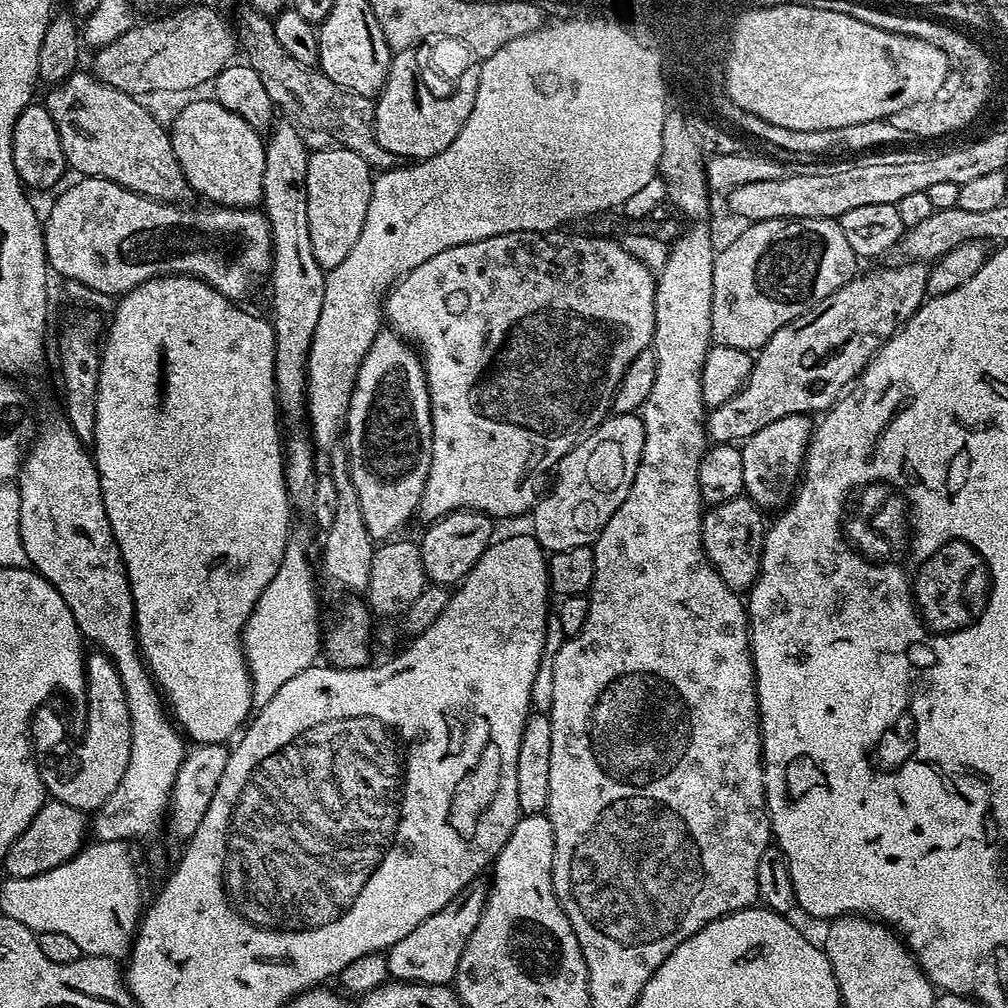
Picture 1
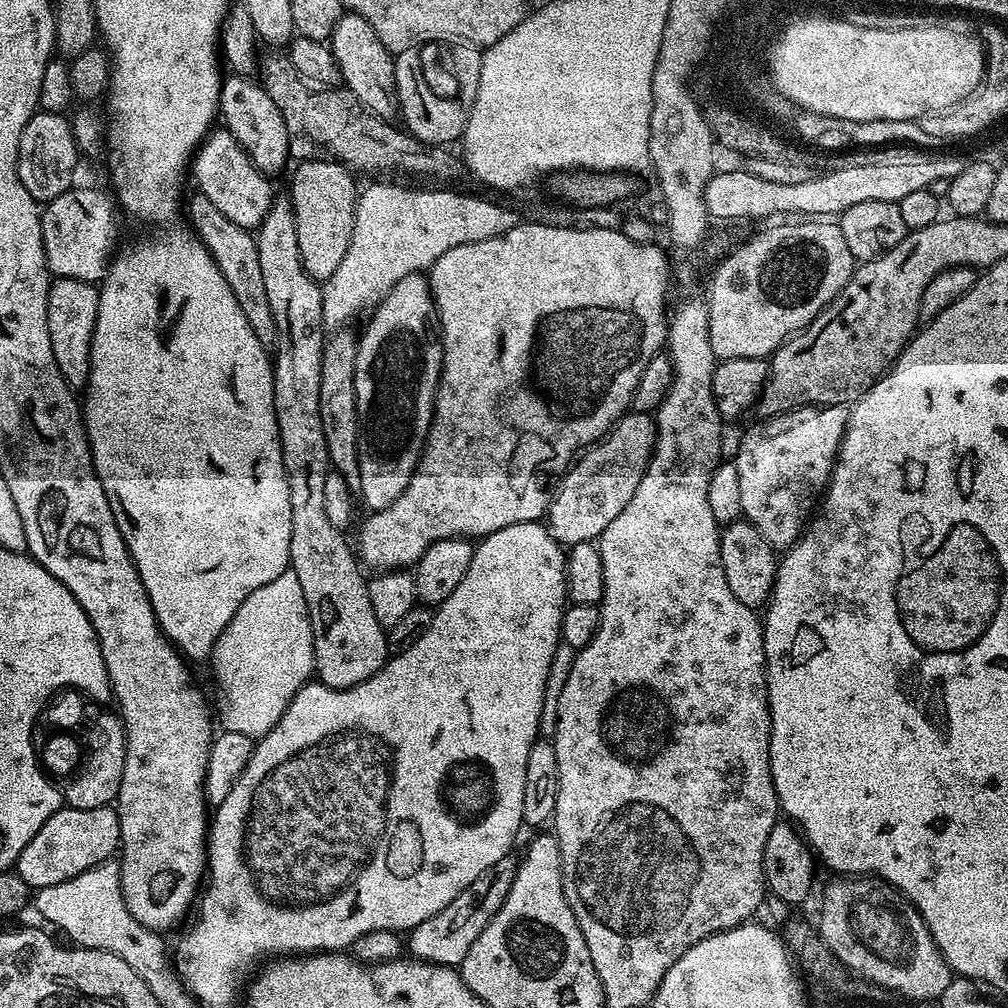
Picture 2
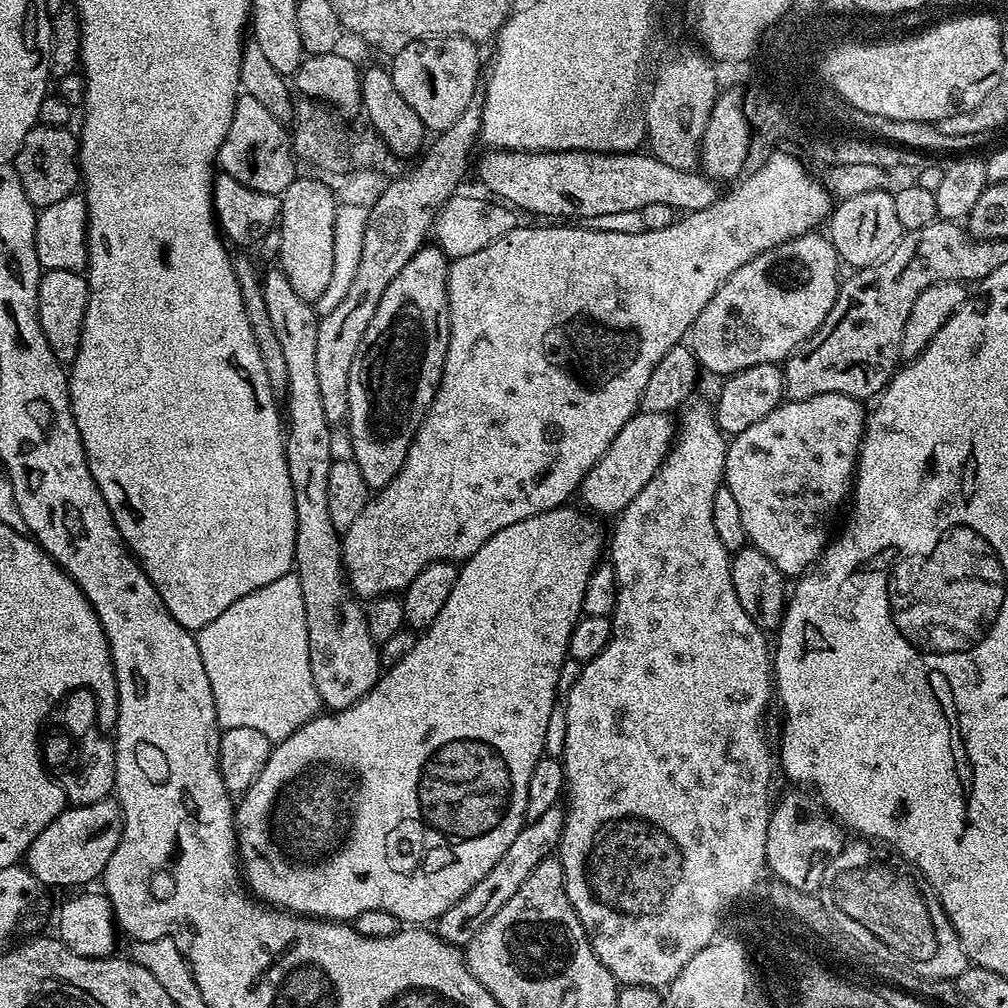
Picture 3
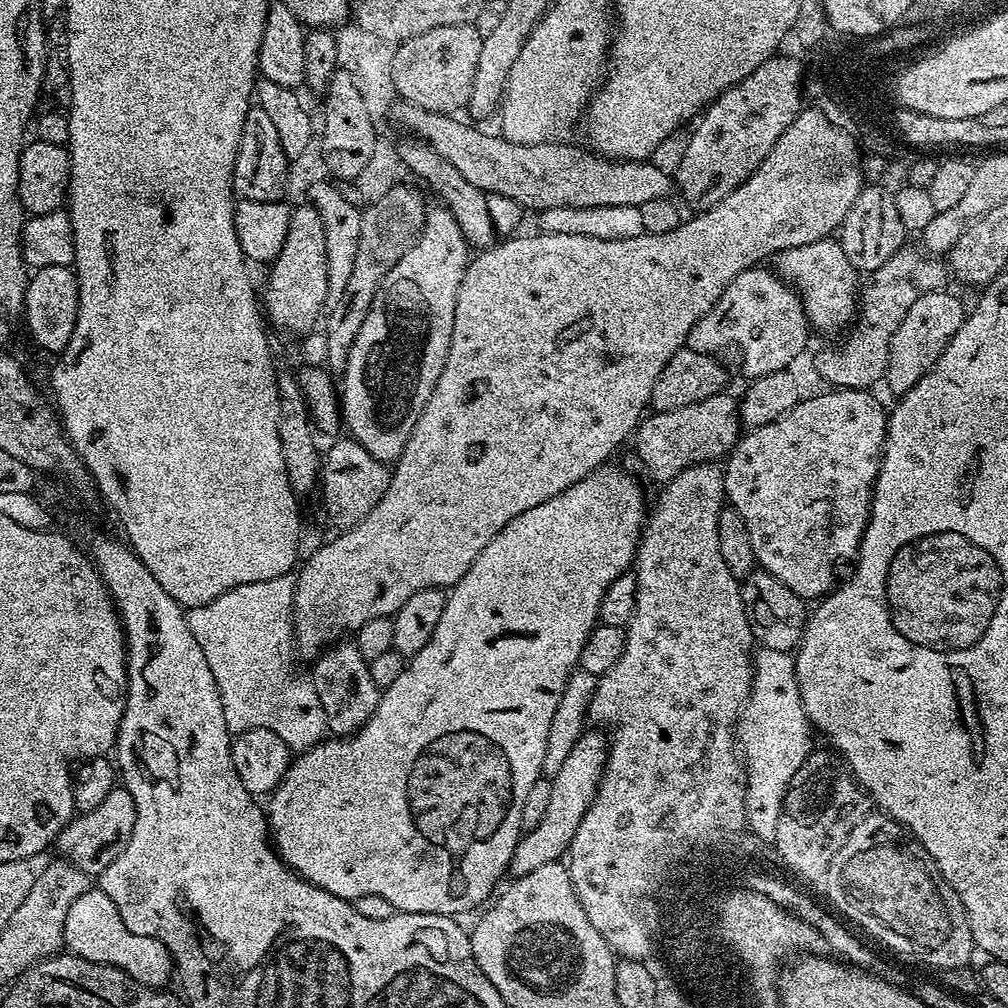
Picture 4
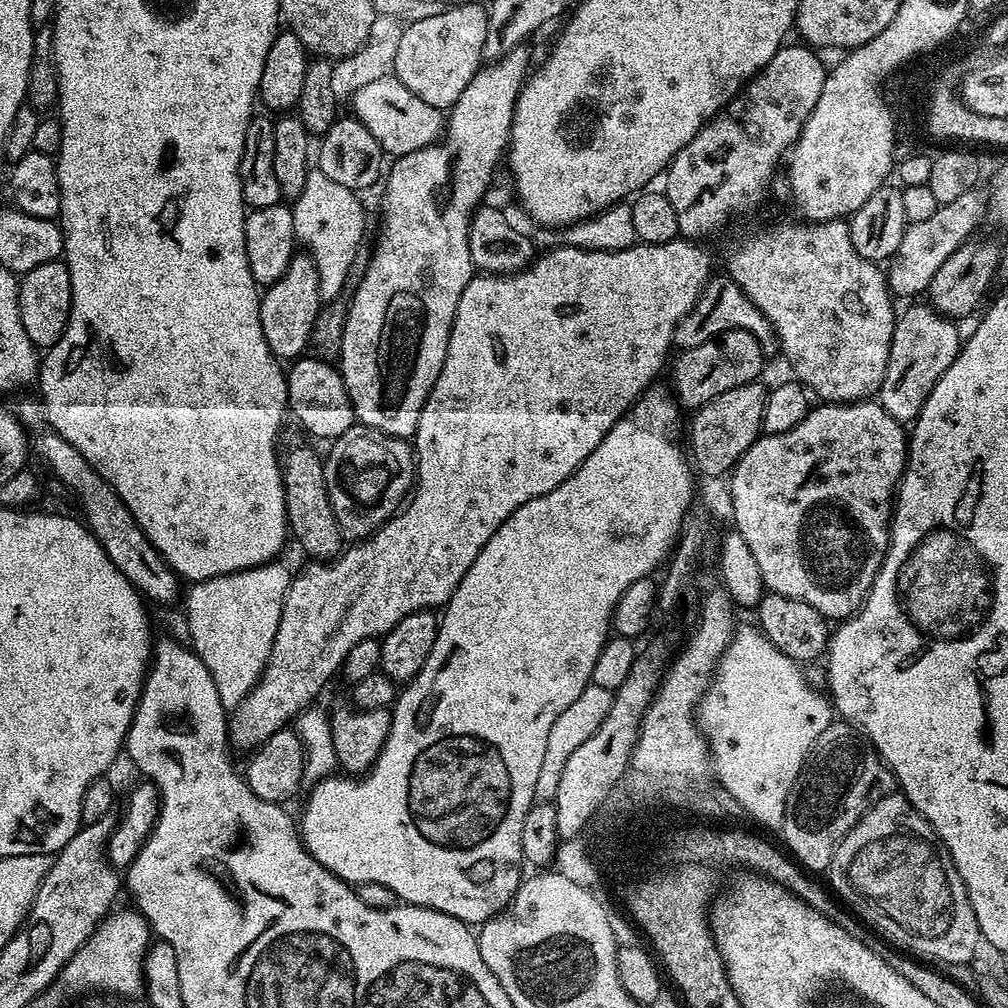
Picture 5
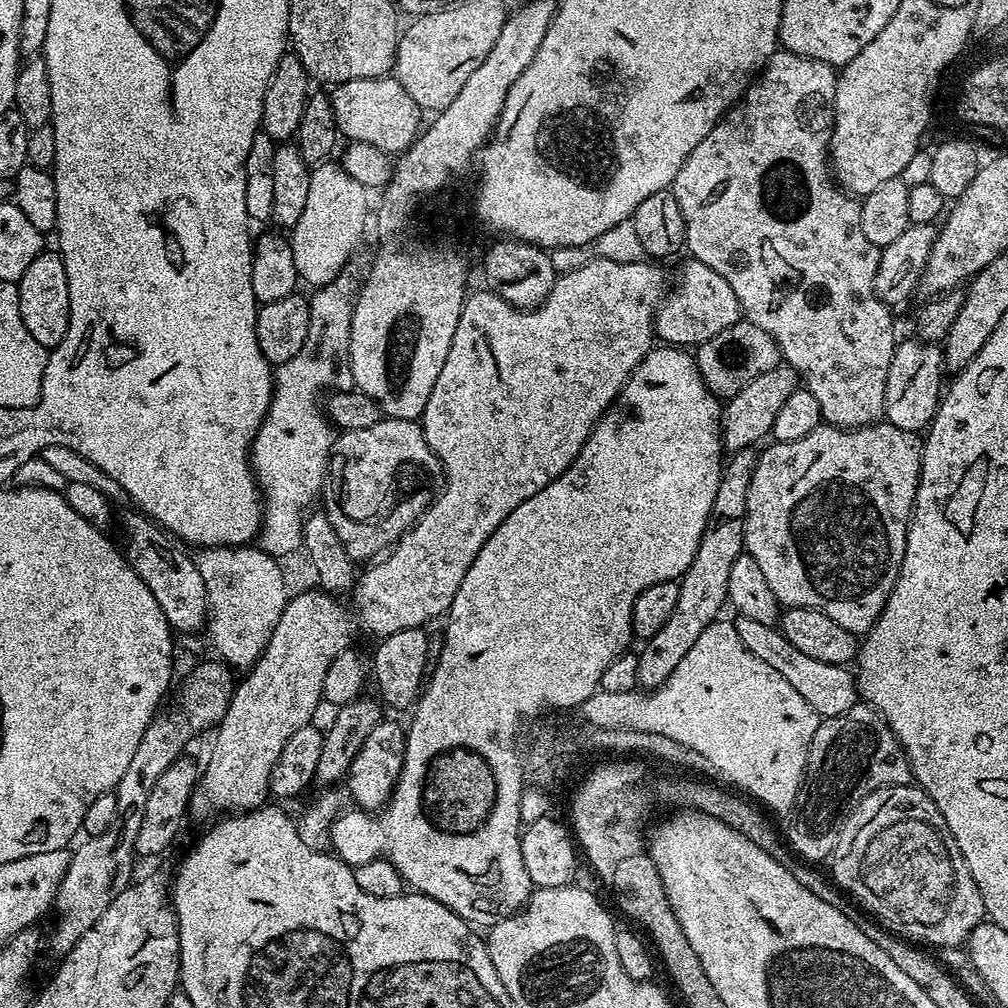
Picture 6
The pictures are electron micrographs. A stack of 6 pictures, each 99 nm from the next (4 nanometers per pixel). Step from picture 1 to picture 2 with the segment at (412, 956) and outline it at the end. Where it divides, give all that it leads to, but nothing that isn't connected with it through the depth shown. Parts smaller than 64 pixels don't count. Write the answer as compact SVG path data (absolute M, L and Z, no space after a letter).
M509 854L502 858L502 862L494 862L490 870L478 874L446 910L438 910L434 918L426 918L418 927L413 928L406 936L406 948L417 960L424 960L427 964L446 964L459 966L470 954L470 946L478 939L478 934L486 930L490 918L494 918L496 911L506 902L506 894L510 894L510 886L514 882L514 874L518 860L515 855Z

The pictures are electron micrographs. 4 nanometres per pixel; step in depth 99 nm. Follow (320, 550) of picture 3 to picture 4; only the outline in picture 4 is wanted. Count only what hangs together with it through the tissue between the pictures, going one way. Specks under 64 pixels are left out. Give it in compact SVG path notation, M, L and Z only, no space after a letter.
M337 642L324 649L315 657L310 679L318 698L322 702L322 710L326 714L328 732L336 738L348 738L359 728L370 722L370 716L380 701L381 689L374 686L370 678L368 661L362 658L355 643Z

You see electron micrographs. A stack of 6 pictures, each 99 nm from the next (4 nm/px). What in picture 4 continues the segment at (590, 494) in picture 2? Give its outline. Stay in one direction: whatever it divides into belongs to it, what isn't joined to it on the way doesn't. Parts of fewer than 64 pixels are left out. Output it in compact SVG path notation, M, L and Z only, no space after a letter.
M727 391L719 392L702 402L678 410L653 411L641 419L634 433L636 456L650 479L667 482L691 464L720 462L731 453L742 435L742 425L737 397L728 395Z

